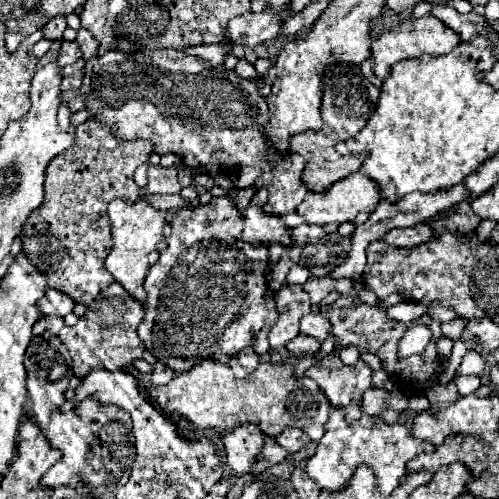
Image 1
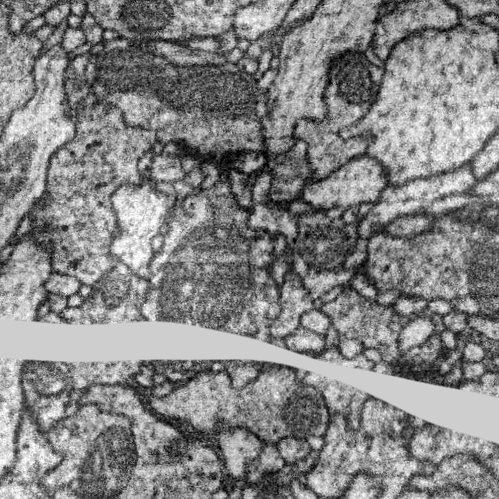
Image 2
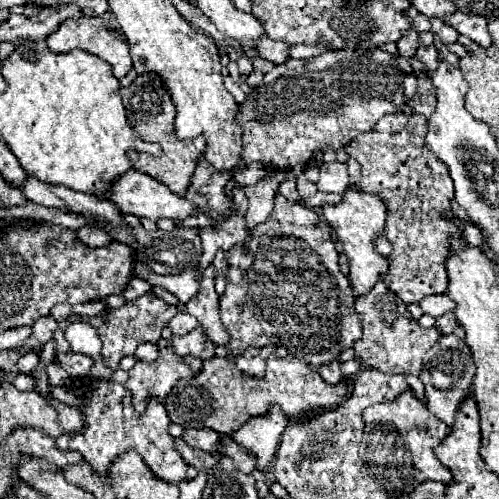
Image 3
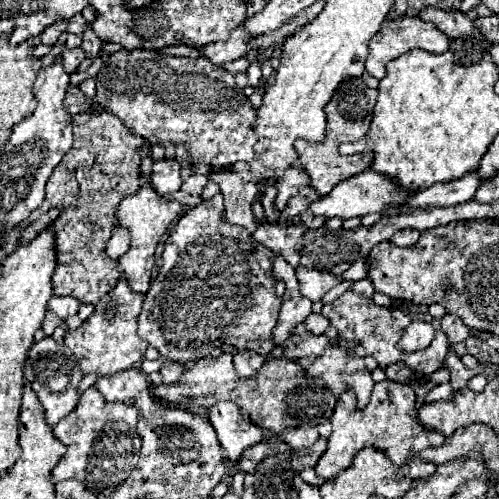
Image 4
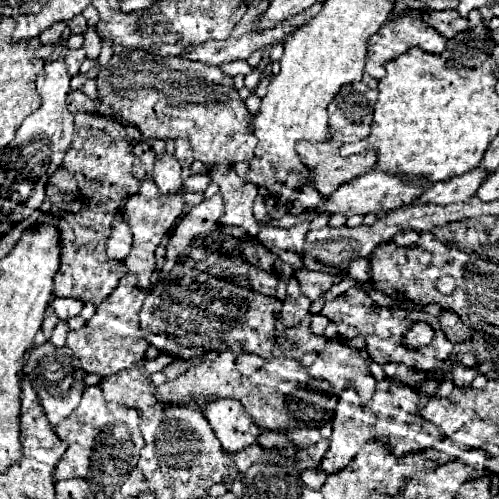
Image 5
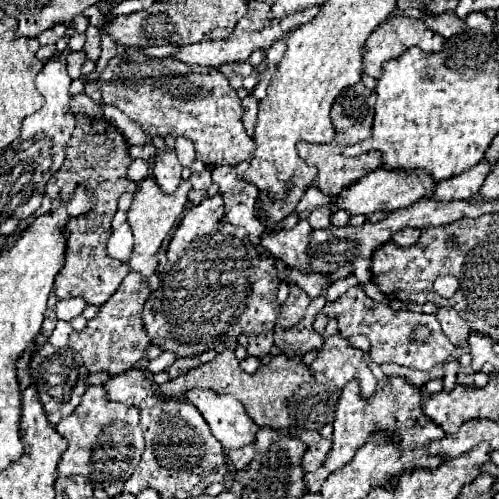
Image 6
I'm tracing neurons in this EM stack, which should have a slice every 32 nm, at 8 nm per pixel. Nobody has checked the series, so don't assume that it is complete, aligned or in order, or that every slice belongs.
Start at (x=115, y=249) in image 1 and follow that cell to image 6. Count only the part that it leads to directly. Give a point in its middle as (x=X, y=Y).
(x=154, y=214)

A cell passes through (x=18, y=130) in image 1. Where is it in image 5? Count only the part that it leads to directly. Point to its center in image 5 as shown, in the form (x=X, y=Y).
(x=13, y=182)

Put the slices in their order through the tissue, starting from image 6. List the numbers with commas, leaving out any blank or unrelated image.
6, 5, 4, 3, 2, 1

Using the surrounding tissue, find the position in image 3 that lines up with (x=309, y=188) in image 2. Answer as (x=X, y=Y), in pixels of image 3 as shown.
(x=192, y=202)

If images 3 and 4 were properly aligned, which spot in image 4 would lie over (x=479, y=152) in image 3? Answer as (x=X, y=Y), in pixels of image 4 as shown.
(x=19, y=152)

